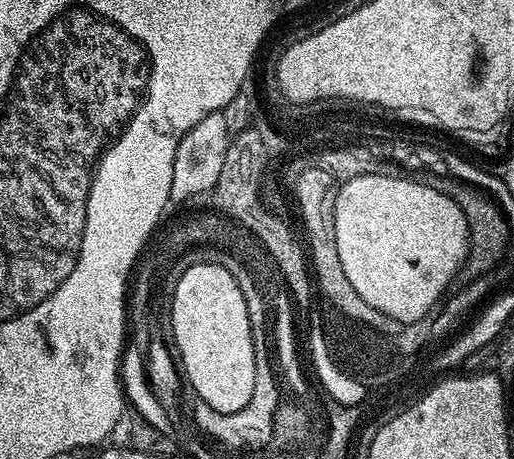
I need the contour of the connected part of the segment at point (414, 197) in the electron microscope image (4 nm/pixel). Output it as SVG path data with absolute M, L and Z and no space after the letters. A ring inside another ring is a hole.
M376 174L346 179L337 192L333 212L335 245L347 281L355 285L359 297L363 297L367 305L375 305L379 313L387 313L387 317L395 317L395 321L403 325L417 323L421 318L424 320L442 302L445 289L459 275L469 254L469 226L463 217L463 209L459 209L451 197L417 183L413 177L403 179L400 174Z

